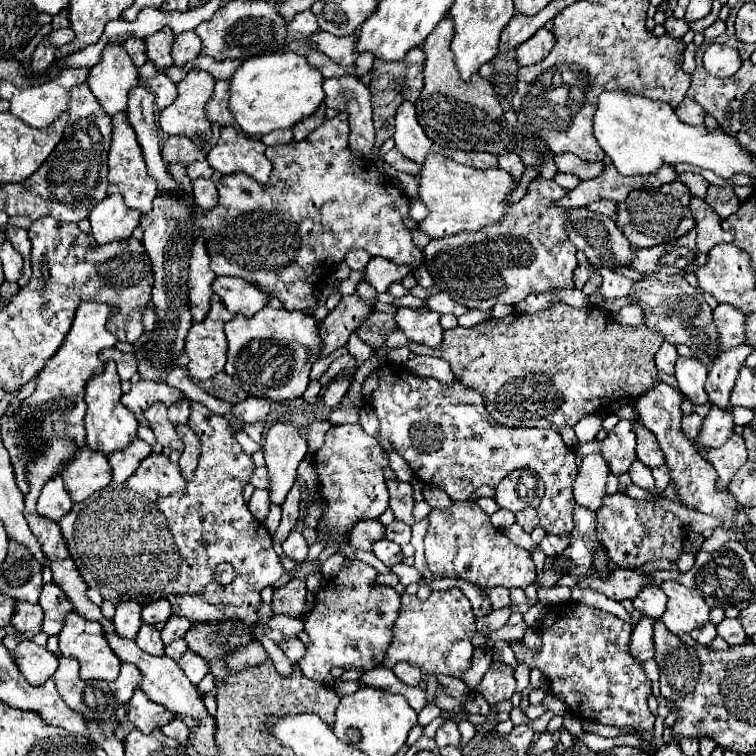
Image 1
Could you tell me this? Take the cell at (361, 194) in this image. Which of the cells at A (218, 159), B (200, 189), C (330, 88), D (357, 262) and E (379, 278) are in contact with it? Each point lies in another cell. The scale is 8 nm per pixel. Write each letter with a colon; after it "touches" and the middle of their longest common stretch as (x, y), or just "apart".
A: touches (252, 176)
B: touches (216, 202)
C: touches (348, 137)
D: touches (360, 249)
E: touches (393, 261)

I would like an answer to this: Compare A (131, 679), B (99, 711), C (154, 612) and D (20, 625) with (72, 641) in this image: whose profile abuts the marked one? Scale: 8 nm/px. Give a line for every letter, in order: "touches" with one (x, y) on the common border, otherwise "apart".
A: touches (118, 674)
B: touches (79, 669)
C: apart
D: apart

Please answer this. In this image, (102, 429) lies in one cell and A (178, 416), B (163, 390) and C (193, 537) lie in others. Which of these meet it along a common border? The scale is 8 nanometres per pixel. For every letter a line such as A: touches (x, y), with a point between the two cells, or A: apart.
A: apart
B: touches (129, 409)
C: apart

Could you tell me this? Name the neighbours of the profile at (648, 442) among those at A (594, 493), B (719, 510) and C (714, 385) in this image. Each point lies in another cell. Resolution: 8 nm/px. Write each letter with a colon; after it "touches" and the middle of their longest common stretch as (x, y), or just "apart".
A: apart
B: touches (655, 438)
C: apart

